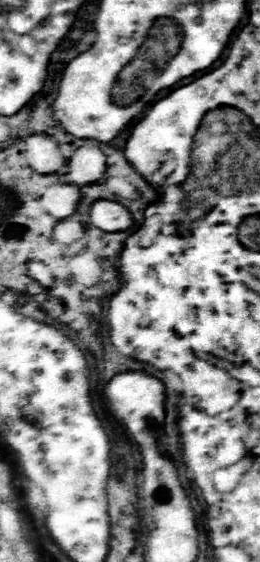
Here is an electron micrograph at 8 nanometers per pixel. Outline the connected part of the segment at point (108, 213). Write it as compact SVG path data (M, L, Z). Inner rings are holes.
M96 200L90 206L90 222L106 232L120 232L132 226L130 212L120 202L112 200Z

